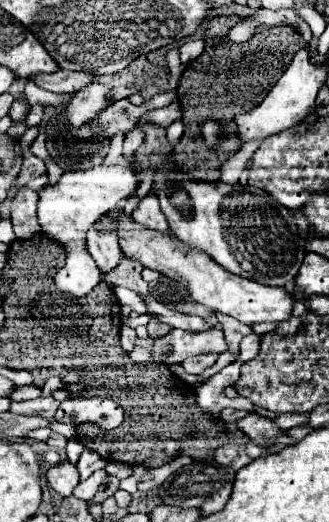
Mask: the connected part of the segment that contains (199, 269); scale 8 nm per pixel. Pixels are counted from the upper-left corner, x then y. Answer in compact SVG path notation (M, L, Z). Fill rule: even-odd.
M114 212L110 214L108 222L116 220L118 222L118 238L120 238L120 248L128 258L140 260L142 266L152 268L162 272L168 278L174 278L182 282L192 298L198 304L208 306L212 312L226 314L230 318L240 320L242 324L260 324L260 322L284 322L292 316L292 306L294 300L286 288L278 286L264 286L240 276L234 276L226 272L222 266L218 266L212 258L208 258L204 252L188 250L186 244L182 244L174 234L158 234L154 230L148 230L144 226L138 226L134 220L128 220L124 212Z

